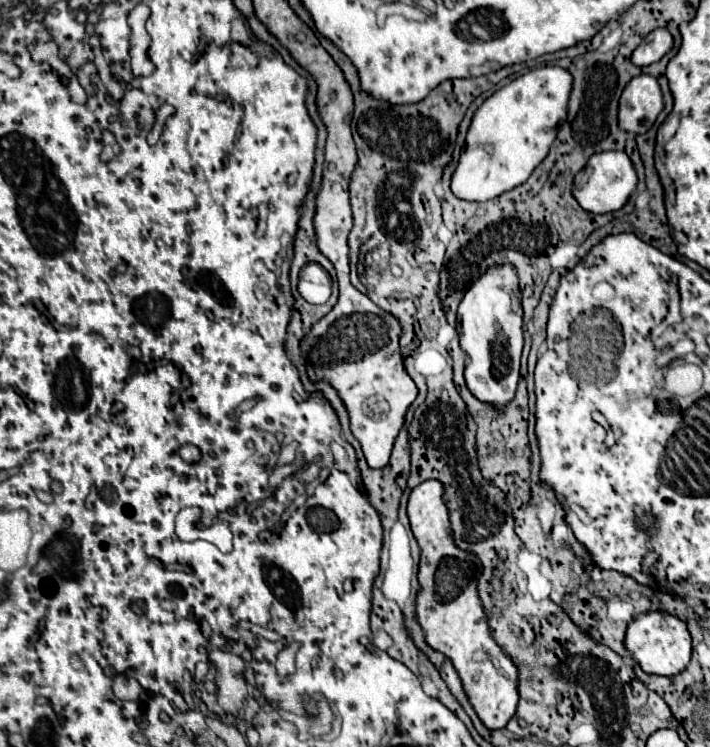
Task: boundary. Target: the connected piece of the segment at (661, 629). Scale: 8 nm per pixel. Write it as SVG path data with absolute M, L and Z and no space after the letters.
M647 613L631 621L625 635L625 647L649 675L673 677L681 673L691 659L691 635L687 633L685 623L669 613Z

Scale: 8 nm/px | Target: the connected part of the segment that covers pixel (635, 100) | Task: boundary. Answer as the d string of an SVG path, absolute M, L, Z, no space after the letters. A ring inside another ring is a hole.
M651 75L633 77L619 99L619 127L629 133L645 133L663 109L659 83Z

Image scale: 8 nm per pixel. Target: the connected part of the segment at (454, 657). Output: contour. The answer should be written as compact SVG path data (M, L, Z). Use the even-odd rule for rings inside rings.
M433 479L419 483L409 495L407 517L421 549L415 619L425 633L427 645L453 663L461 677L463 691L481 723L491 731L503 729L515 715L519 701L517 669L499 645L495 645L487 629L487 617L475 593L481 569L473 561L473 553L455 549L455 543L451 541L451 529L447 529L447 507L443 505L443 485Z

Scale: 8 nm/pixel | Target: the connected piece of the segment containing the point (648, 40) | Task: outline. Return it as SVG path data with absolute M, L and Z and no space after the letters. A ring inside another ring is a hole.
M653 29L641 43L639 47L633 51L631 61L637 67L645 67L651 63L657 63L669 49L673 47L673 37L667 29Z

